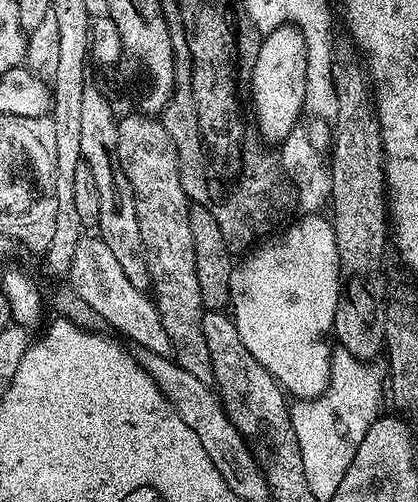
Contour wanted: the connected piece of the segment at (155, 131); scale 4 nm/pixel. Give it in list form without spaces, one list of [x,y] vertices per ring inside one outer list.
[[[143,112],[128,114],[117,121],[118,128],[118,160],[122,172],[128,181],[128,187],[136,197],[138,212],[138,228],[142,234],[144,255],[148,257],[148,274],[152,277],[151,293],[155,295],[156,311],[162,320],[162,328],[166,328],[166,336],[170,336],[172,345],[171,357],[186,368],[193,376],[198,376],[202,384],[215,387],[214,364],[210,360],[210,348],[206,348],[204,335],[204,315],[202,304],[202,288],[198,288],[198,272],[194,268],[194,240],[190,236],[190,205],[180,179],[178,152],[174,148],[174,140],[166,132],[163,121]]]

